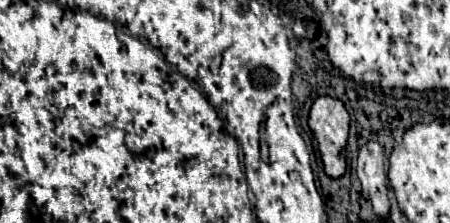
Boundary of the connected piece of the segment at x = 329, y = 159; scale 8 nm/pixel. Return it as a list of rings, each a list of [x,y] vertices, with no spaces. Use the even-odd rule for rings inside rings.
[[[321,96],[315,100],[309,114],[309,128],[319,144],[325,174],[329,178],[341,178],[345,172],[349,122],[349,112],[341,100],[331,96]]]

